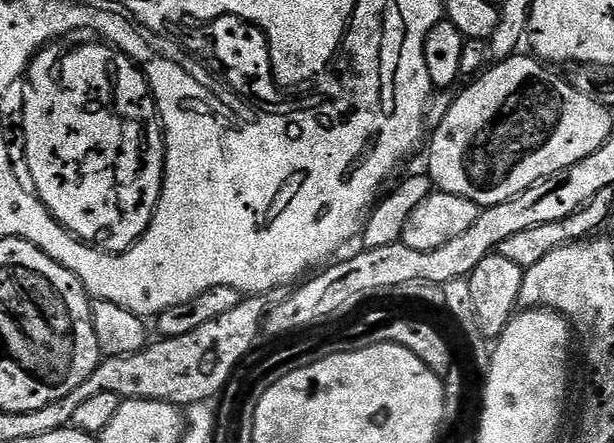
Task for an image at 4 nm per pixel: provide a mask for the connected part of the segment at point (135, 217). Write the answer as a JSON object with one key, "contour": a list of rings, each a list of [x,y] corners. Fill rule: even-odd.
{"contour":[[[98,42],[83,43],[80,47],[69,48],[68,51],[62,51],[59,45],[48,45],[31,60],[25,76],[27,88],[23,91],[23,155],[27,158],[27,171],[31,174],[30,186],[62,227],[77,231],[80,235],[87,236],[87,239],[95,239],[101,244],[107,244],[107,247],[124,247],[128,251],[147,232],[151,218],[155,216],[159,194],[163,191],[163,164],[167,157],[167,140],[163,120],[159,118],[159,110],[143,70],[124,51],[106,42]]]}

